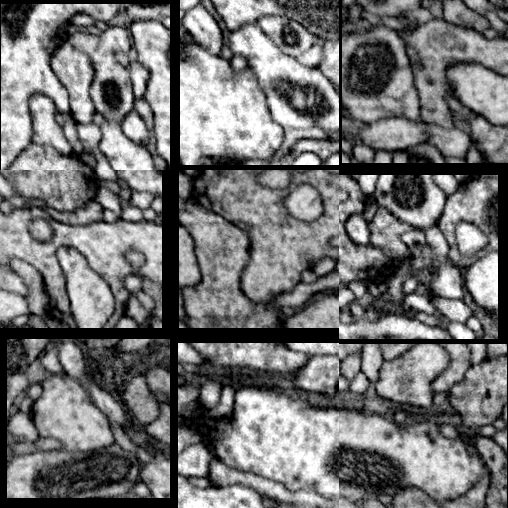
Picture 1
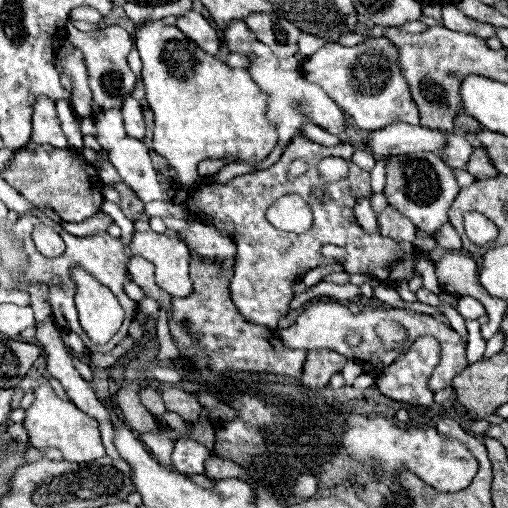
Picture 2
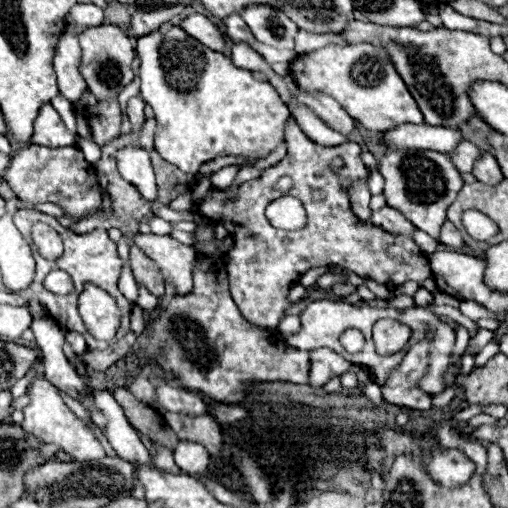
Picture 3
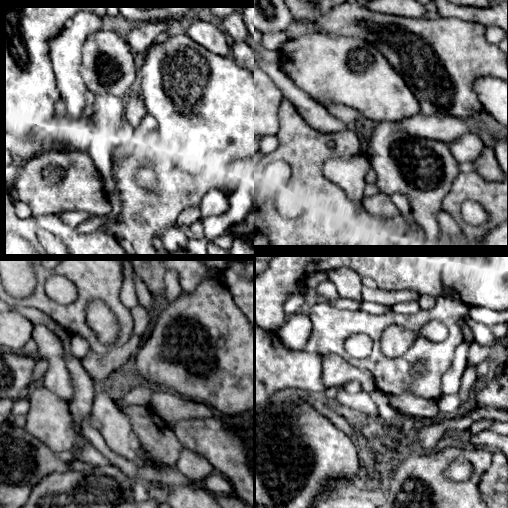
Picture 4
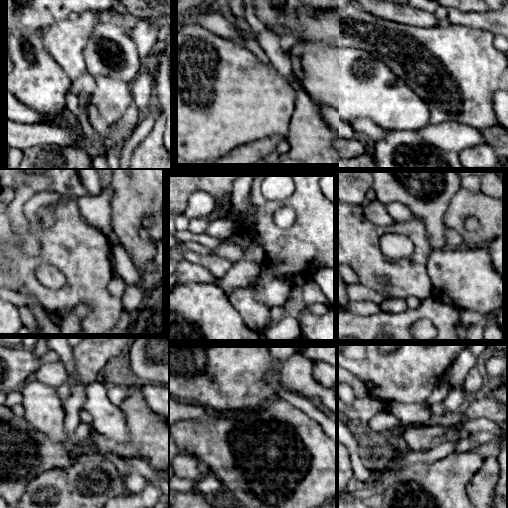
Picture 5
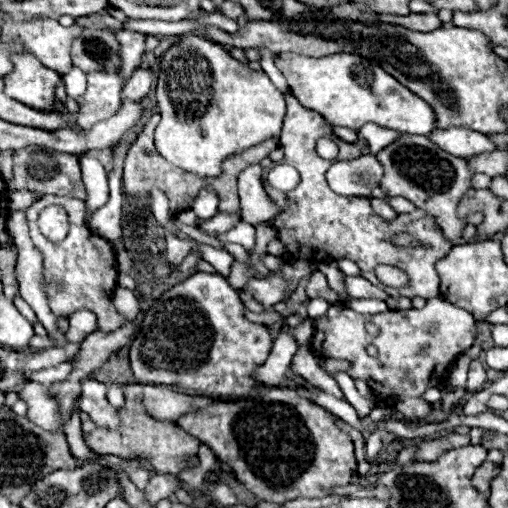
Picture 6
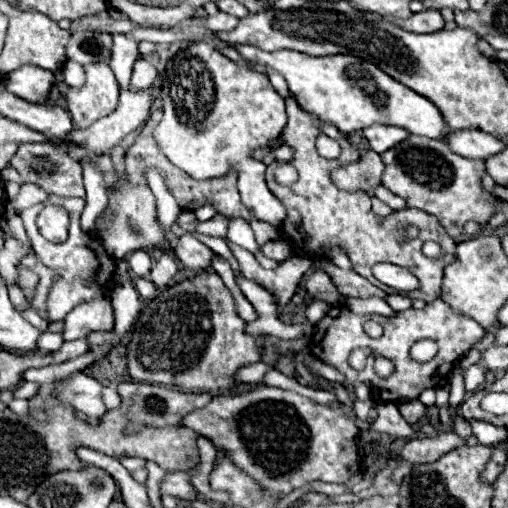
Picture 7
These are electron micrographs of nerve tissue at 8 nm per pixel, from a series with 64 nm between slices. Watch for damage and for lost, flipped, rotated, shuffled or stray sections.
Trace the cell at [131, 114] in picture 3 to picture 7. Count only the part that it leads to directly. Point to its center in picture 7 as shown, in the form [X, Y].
[144, 74]

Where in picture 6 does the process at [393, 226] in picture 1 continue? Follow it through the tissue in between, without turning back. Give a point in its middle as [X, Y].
[381, 207]

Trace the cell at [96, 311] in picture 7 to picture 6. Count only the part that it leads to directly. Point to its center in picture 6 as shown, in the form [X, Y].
[83, 322]

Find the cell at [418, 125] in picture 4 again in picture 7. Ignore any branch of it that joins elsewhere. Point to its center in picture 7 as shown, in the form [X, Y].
[471, 144]

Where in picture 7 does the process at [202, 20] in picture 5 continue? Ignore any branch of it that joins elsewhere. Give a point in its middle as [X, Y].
[474, 93]

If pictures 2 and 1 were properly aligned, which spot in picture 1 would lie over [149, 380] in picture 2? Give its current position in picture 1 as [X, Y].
[156, 370]

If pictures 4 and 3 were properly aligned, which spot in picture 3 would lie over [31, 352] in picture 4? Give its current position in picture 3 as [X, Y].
[29, 345]

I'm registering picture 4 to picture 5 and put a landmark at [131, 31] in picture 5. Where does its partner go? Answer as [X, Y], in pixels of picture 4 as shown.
[125, 39]

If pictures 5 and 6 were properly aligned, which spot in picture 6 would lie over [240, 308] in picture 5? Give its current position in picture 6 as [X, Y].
[246, 301]

